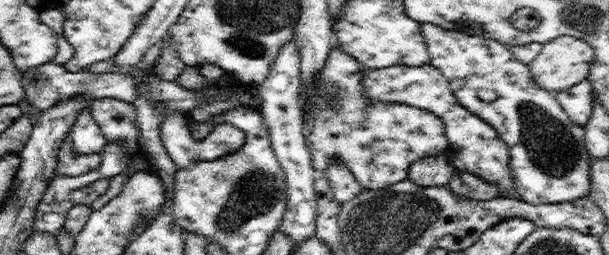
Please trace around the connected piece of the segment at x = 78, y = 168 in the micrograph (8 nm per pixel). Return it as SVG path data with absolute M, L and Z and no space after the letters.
M66 135L58 150L58 161L56 161L56 169L54 169L52 179L56 176L88 174L88 172L96 170L100 166L100 162L102 162L102 153L74 154L72 138Z

